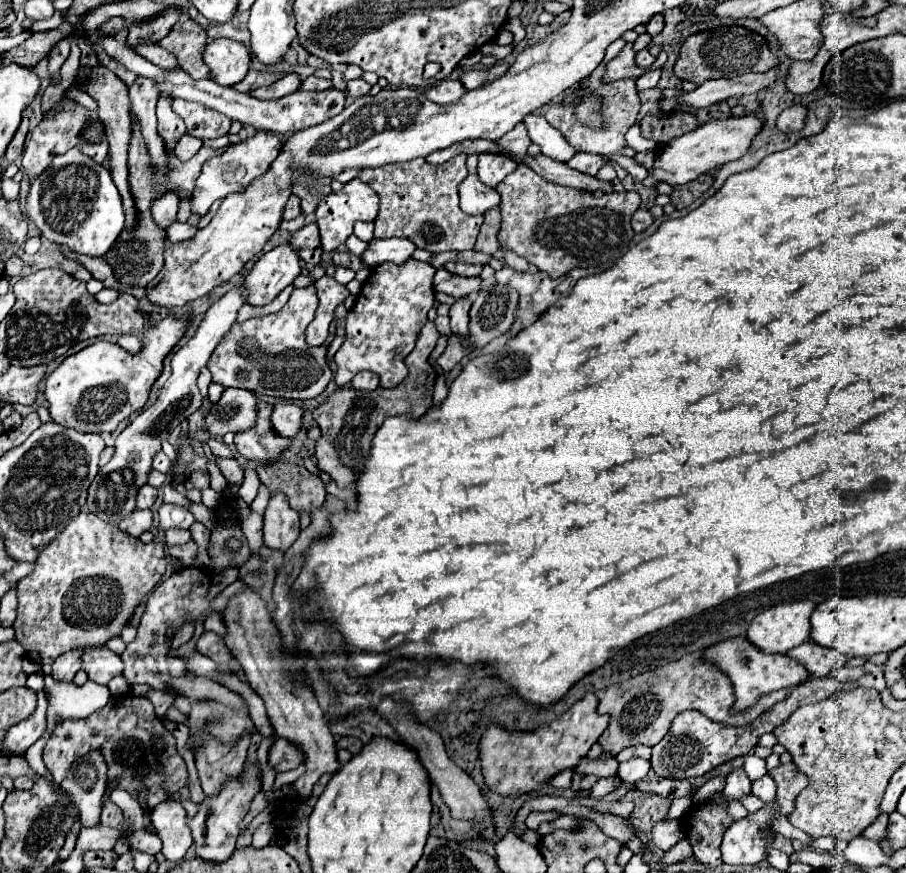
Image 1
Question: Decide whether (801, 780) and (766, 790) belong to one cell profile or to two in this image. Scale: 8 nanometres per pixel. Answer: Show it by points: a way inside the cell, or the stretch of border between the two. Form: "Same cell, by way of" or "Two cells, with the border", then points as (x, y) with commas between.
Two cells, with the border (768, 774), (773, 778), (773, 781), (777, 786), (777, 814)

